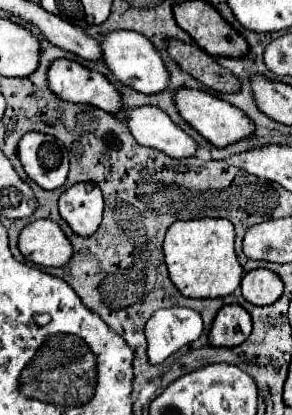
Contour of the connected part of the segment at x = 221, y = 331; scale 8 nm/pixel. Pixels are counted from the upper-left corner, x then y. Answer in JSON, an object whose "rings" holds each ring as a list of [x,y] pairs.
{"rings":[[[224,305],[210,329],[210,347],[236,347],[248,339],[252,331],[252,319],[240,305]]]}

